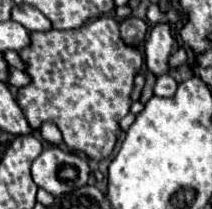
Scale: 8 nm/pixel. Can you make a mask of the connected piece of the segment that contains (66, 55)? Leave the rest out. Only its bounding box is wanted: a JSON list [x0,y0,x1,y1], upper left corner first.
[17,18,143,162]

